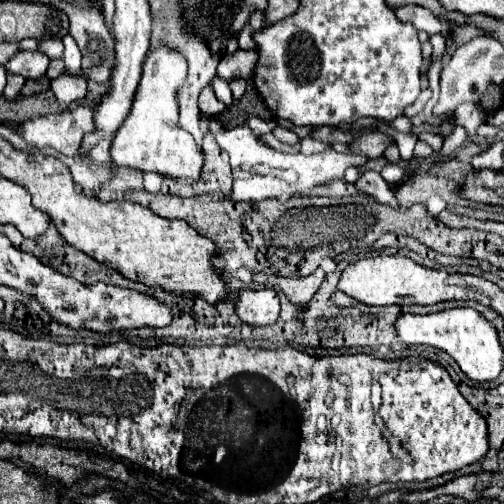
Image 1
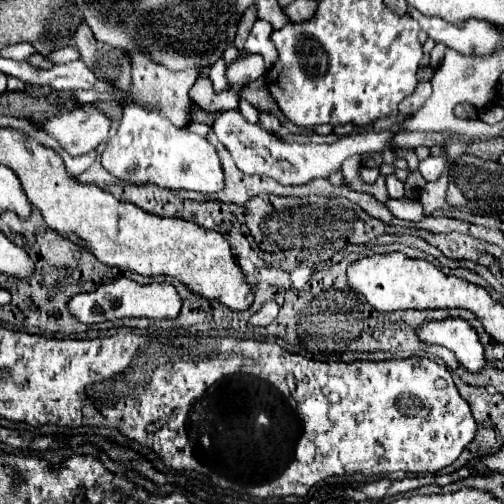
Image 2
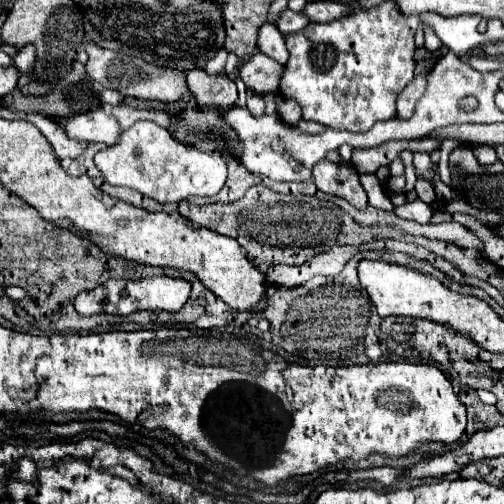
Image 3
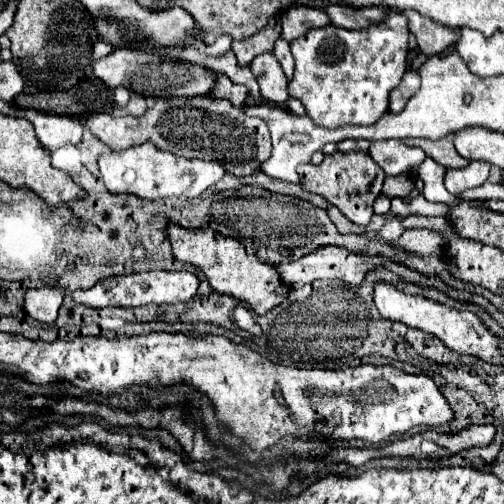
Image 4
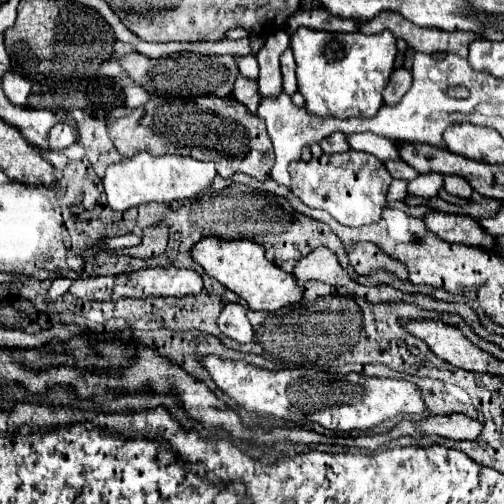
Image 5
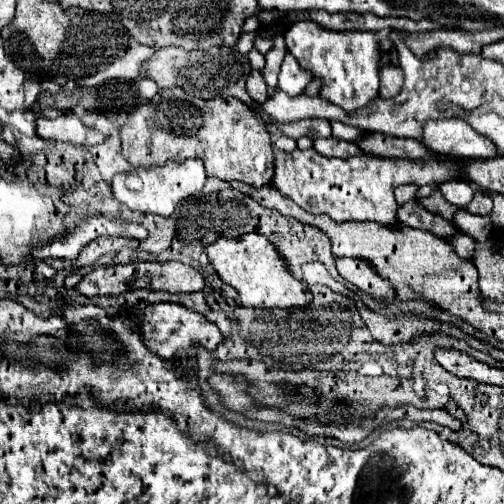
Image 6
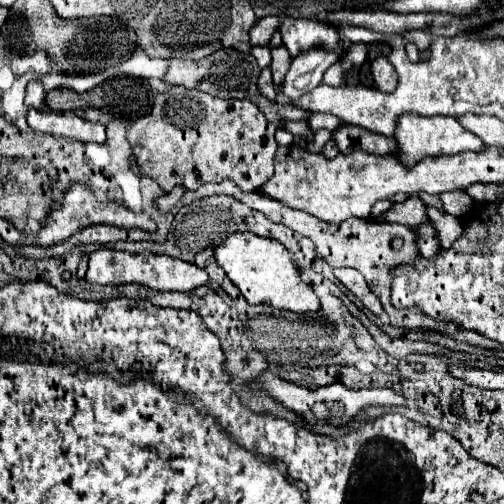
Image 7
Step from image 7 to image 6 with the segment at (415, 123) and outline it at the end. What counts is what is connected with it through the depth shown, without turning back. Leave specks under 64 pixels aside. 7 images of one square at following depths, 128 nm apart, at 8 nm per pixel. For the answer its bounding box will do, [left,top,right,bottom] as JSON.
[420,118,496,158]

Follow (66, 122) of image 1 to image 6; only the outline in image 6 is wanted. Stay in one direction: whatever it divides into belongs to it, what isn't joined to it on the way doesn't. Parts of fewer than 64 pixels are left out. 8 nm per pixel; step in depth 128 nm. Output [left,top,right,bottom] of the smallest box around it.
[120,86,274,188]

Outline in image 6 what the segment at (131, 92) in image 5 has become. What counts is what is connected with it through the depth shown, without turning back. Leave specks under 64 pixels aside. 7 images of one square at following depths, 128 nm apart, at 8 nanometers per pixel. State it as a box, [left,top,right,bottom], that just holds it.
[138,78,160,100]

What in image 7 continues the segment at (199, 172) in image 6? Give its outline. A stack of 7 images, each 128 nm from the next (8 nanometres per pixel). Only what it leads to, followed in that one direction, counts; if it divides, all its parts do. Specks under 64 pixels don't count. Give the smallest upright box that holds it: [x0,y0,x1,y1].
[156,186,184,212]

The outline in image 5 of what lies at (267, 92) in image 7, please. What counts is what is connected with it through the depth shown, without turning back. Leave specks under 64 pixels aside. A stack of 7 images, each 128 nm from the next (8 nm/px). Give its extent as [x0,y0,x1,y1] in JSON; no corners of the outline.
[232,76,262,114]

